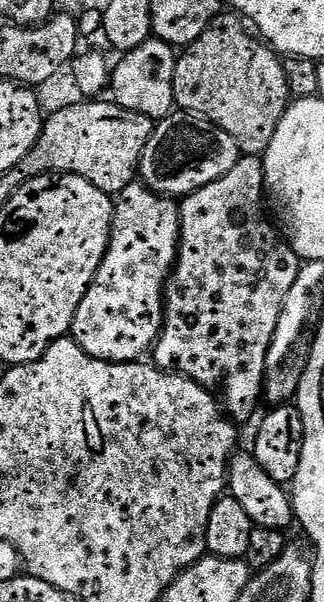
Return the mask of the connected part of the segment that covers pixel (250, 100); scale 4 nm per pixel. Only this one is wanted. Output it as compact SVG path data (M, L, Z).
M221 24L210 25L195 43L184 46L185 54L177 57L173 99L178 110L206 117L214 130L231 135L242 154L261 155L291 104L289 73L268 44L249 41L244 24Z

